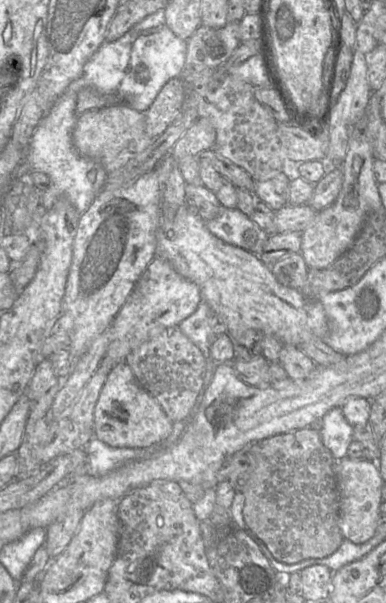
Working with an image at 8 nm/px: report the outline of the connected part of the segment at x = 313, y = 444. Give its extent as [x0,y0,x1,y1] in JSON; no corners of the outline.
[238,426,344,564]

